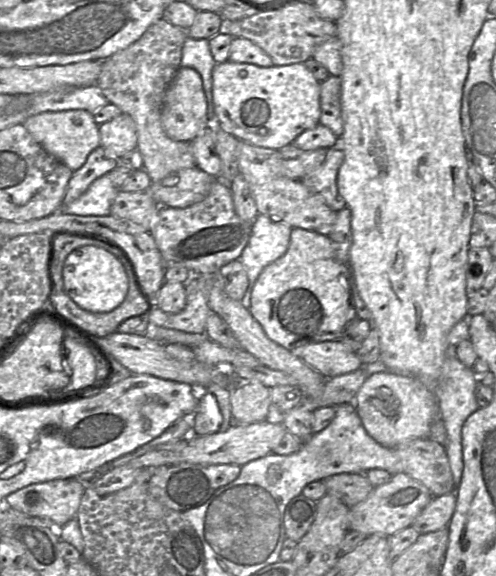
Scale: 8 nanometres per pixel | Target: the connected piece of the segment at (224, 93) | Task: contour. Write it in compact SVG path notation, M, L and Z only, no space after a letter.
M225 61L212 71L213 125L252 145L281 149L290 145L305 130L320 123L320 82L304 63L261 67L252 63Z

